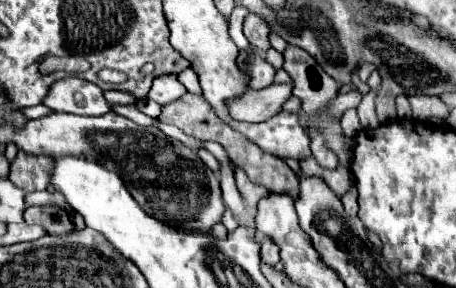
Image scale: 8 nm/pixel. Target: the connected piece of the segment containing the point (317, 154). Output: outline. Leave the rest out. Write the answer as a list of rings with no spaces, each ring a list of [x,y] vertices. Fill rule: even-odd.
[[[310,126],[310,138],[312,138],[312,156],[314,156],[314,160],[316,160],[322,168],[326,168],[326,170],[338,168],[338,158],[336,158],[336,154],[326,148],[324,138],[322,138],[322,136],[316,132],[316,128],[312,128],[312,126]]]

